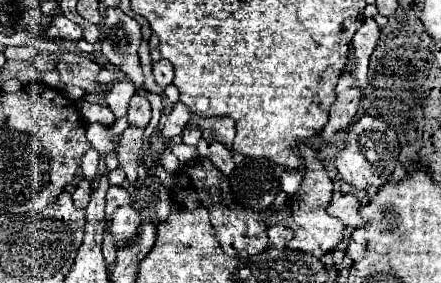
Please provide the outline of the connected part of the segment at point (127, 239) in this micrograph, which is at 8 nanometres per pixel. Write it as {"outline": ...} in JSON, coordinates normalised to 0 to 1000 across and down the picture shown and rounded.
{"outline":[[[295,728],[268,735],[259,749],[259,827],[254,827],[259,848],[268,855],[268,869],[295,862],[313,834],[317,792],[322,792],[322,770],[304,735],[295,735]]]}

